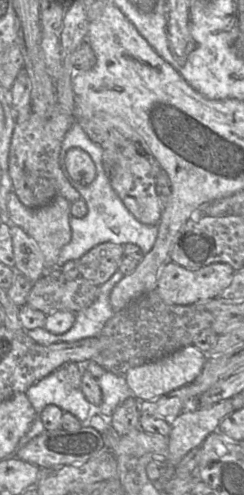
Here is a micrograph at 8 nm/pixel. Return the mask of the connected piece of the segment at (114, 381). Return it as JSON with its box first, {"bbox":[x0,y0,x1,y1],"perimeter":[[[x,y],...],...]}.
{"bbox":[97,371,134,419],"perimeter":[[[105,371],[97,382],[102,392],[102,402],[97,408],[97,412],[109,419],[115,408],[124,400],[134,397],[130,390],[125,375],[116,375]]]}

